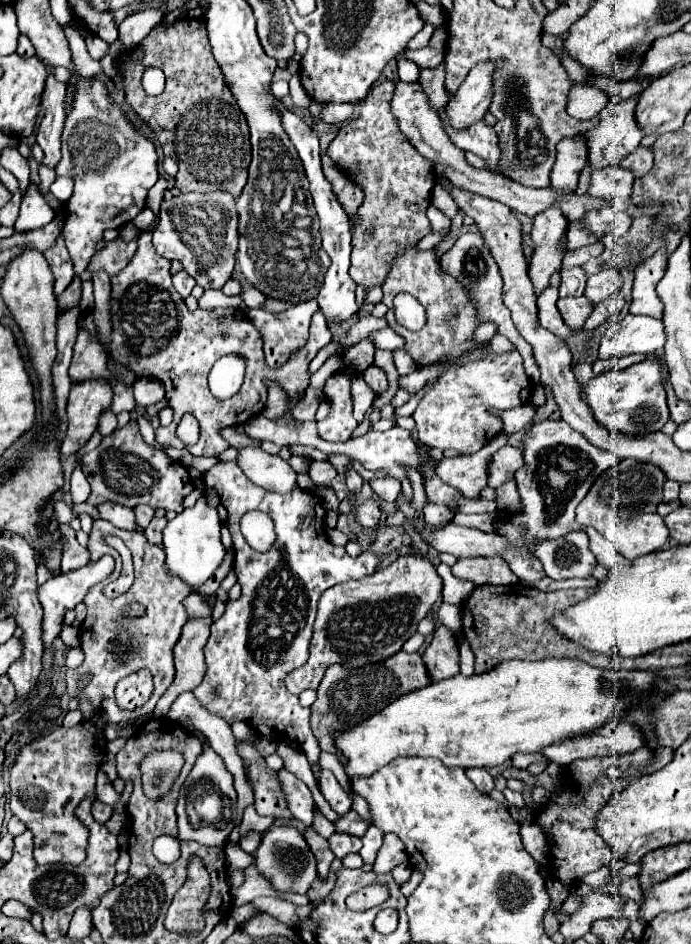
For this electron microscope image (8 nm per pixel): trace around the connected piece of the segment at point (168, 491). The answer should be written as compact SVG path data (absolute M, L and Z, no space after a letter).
M129 422L125 428L105 436L95 450L81 458L81 470L91 484L91 496L87 498L87 504L93 506L113 500L127 508L149 504L155 510L165 508L183 512L183 500L193 492L193 484L185 466L171 460L163 450L151 448L139 434L137 422Z

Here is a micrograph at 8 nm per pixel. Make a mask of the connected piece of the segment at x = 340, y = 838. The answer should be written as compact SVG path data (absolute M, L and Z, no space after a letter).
M335 832L335 834L329 838L329 846L331 846L331 850L333 850L333 854L335 854L337 858L343 858L343 856L347 856L349 852L359 852L359 850L361 850L361 838Z

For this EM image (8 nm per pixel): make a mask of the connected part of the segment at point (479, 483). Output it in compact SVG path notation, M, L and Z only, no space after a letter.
M501 432L475 454L443 458L437 464L437 474L441 476L441 480L445 480L445 484L455 486L463 496L479 498L481 490L487 486L487 480L489 480L491 456L499 448L507 446L507 440L509 440L509 434Z

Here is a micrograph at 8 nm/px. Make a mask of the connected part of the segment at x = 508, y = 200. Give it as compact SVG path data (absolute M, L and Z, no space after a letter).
M395 84L395 96L391 100L391 110L399 122L399 128L401 132L409 138L409 142L417 148L417 152L421 156L425 156L427 160L433 162L435 166L435 172L439 174L445 174L455 186L459 188L465 188L473 194L481 194L481 196L487 196L487 198L493 198L493 200L499 200L503 202L505 206L509 206L513 212L521 212L521 214L527 214L527 216L537 216L539 212L547 210L547 208L559 208L567 220L579 220L583 218L587 212L591 210L599 210L599 208L605 208L605 206L611 206L613 202L611 200L605 200L605 198L595 198L595 196L589 196L589 194L577 194L577 192L557 192L553 190L551 186L549 188L525 188L501 174L495 174L493 170L489 168L473 168L467 158L465 158L465 152L461 148L457 148L447 136L445 136L445 130L443 130L443 124L437 116L437 112L431 108L429 104L429 96L423 92L421 86L417 84Z

